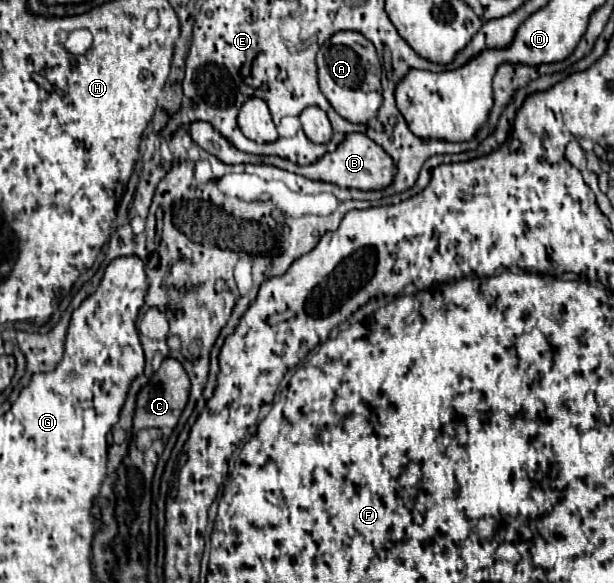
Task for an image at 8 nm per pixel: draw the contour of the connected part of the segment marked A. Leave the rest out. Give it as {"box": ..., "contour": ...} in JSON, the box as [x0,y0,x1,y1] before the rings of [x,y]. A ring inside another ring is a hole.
{"box":[317,31,383,123],"contour":[[[339,31],[327,39],[317,53],[319,87],[333,109],[349,123],[367,123],[373,119],[383,103],[381,63],[371,41],[357,31]]]}

